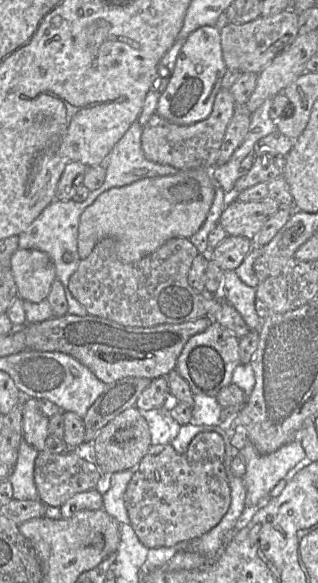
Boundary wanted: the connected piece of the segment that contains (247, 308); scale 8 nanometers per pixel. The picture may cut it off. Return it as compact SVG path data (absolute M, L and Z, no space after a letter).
M234 270L224 271L219 296L240 313L251 330L260 329L263 319L255 308L256 289L242 282Z

